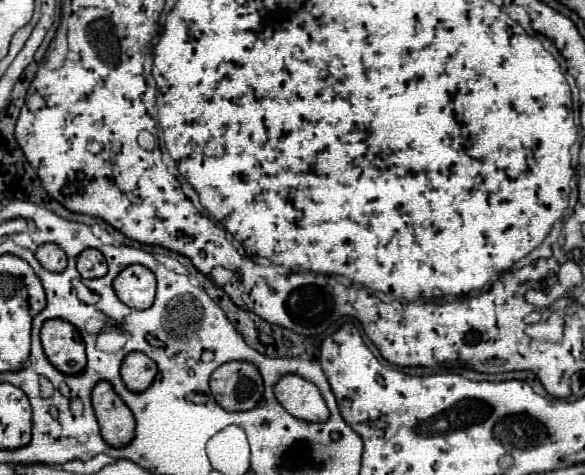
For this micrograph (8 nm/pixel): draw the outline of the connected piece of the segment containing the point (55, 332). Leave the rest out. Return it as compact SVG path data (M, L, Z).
M50 319L42 327L42 347L50 363L64 375L78 375L86 367L86 351L76 327L64 319Z

